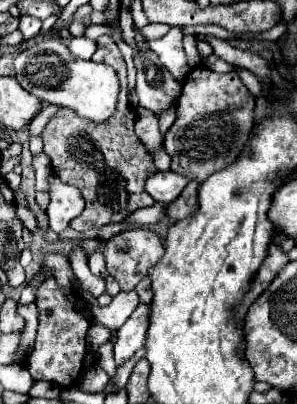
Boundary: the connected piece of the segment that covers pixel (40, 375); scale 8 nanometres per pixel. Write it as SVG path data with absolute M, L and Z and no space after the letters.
M48 277L36 293L36 305L38 305L38 333L32 353L26 359L26 369L36 381L50 381L60 387L70 387L76 383L84 369L84 357L86 357L86 333L92 325L86 313L74 307L74 303L66 297L66 293L58 287L54 277Z

